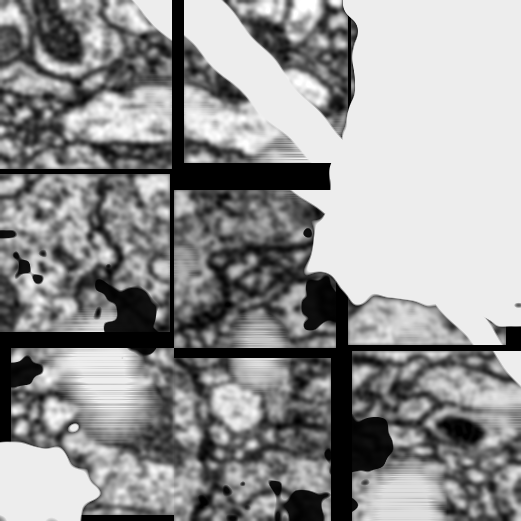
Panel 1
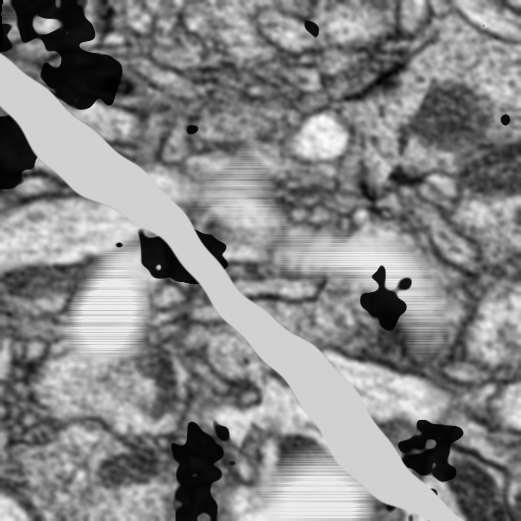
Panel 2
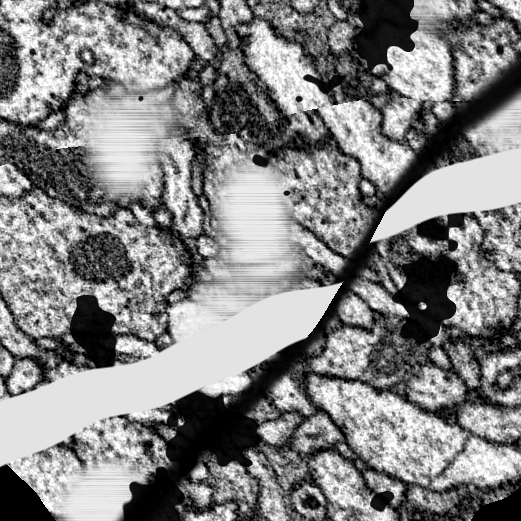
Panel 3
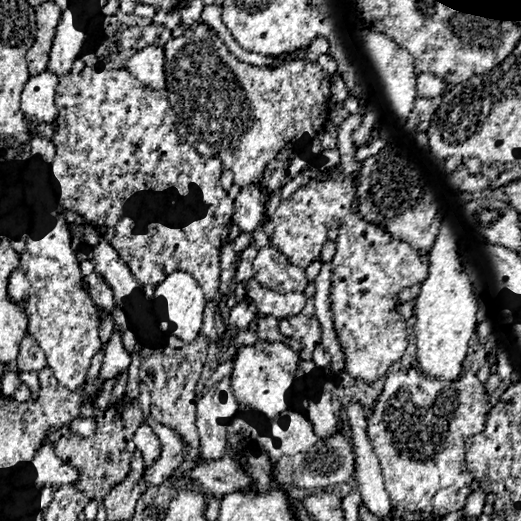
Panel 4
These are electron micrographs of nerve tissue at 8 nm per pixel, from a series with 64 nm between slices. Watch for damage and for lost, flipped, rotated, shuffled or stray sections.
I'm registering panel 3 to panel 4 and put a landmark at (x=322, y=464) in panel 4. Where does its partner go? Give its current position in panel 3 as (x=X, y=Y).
(x=394, y=357)

